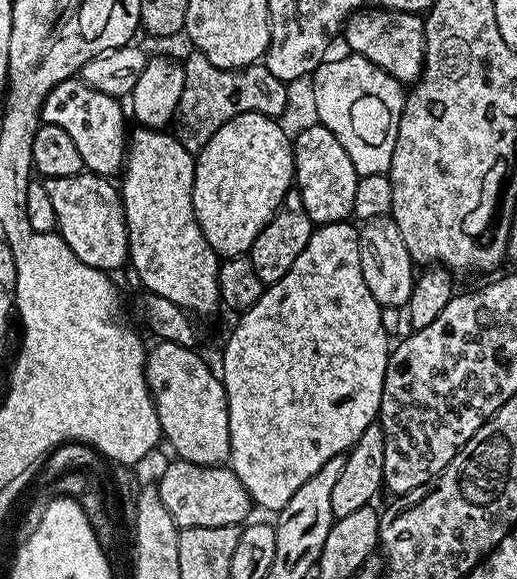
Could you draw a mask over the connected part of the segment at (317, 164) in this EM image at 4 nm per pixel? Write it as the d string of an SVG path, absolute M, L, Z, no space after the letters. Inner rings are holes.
M311 125L294 138L292 155L296 161L295 189L300 191L306 216L310 216L316 226L349 221L353 217L354 188L358 177L356 169L354 164L350 164L350 156L346 156L346 148L338 144L338 136L334 136L330 128Z

